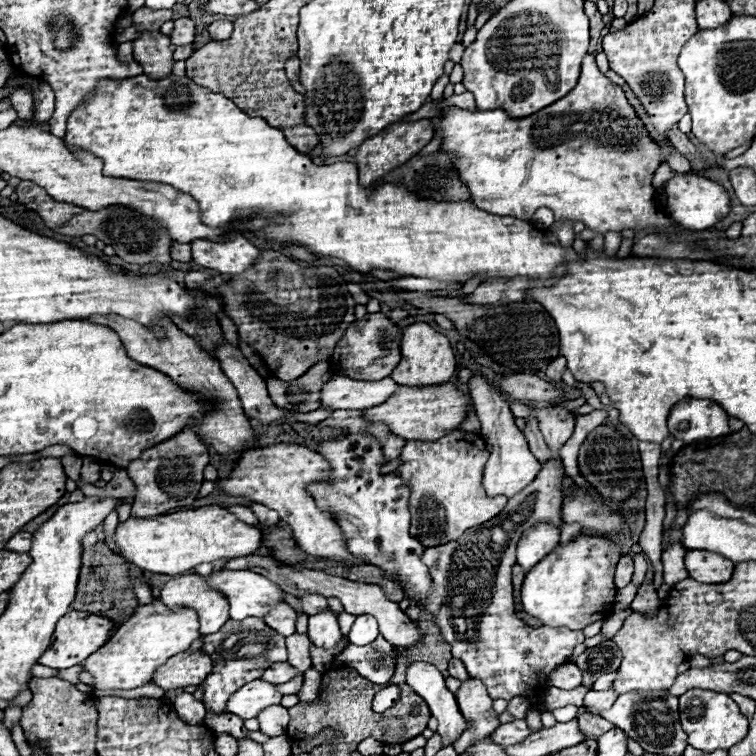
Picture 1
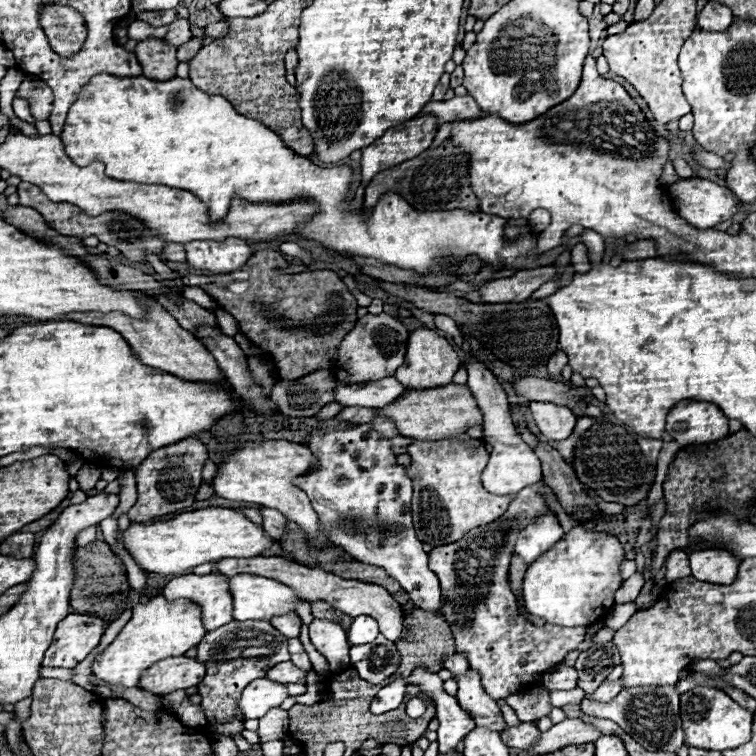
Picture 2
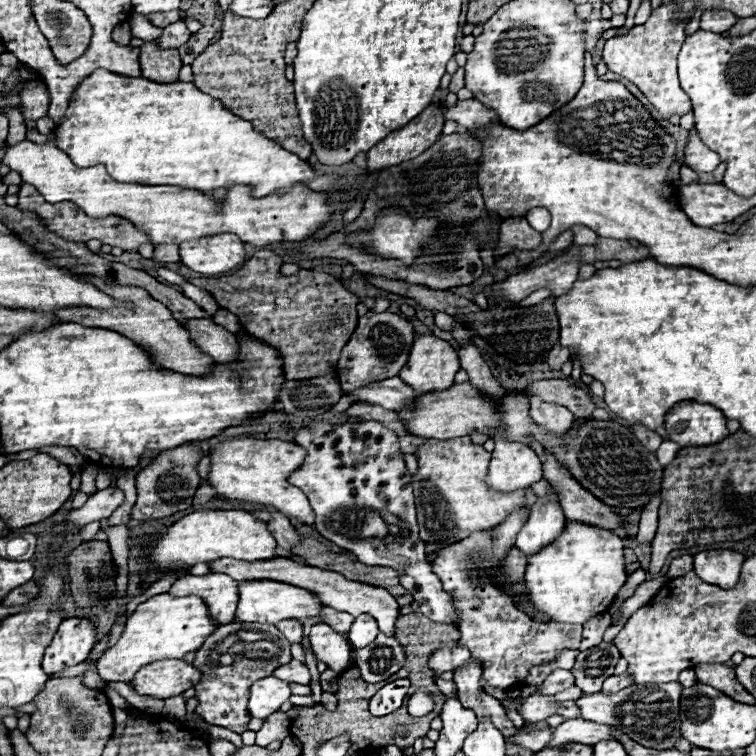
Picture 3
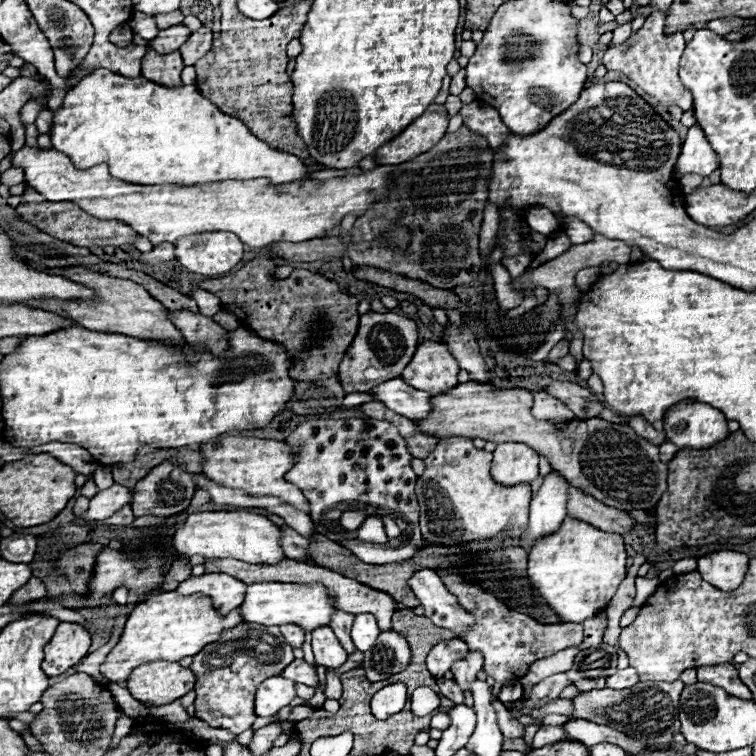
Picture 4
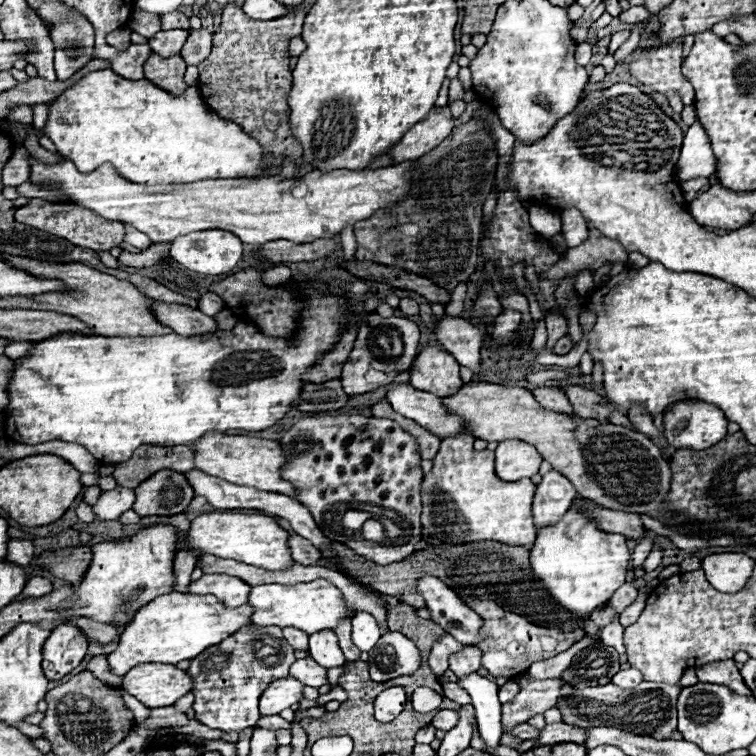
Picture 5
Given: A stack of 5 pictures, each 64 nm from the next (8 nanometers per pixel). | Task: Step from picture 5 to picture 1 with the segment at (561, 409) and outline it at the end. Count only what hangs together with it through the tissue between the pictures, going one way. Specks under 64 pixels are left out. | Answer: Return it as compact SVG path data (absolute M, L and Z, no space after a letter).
M536 408L540 430L552 452L552 458L542 464L536 482L528 484L516 498L510 498L506 508L480 526L466 530L458 540L442 546L426 548L422 562L432 576L432 590L424 610L434 616L436 626L452 648L452 658L464 662L468 676L478 678L488 688L490 698L512 700L514 696L540 698L546 692L546 680L552 670L562 666L576 644L584 642L582 630L568 628L530 628L514 610L510 570L516 564L516 544L528 528L536 524L552 524L562 528L562 460L560 448L572 436L574 412Z

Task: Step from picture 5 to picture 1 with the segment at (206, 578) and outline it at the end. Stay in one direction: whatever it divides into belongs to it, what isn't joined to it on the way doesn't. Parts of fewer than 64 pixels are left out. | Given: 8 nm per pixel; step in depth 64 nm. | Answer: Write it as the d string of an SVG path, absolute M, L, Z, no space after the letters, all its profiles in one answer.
M184 574L170 580L160 594L160 600L168 608L192 608L200 620L200 634L218 632L230 618L224 598L216 590L208 590L198 574Z

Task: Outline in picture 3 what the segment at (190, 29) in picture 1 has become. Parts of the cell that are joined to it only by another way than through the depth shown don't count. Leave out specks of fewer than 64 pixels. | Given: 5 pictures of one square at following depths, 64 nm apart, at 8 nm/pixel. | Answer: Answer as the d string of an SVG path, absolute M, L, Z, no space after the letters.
M178 20L172 26L166 26L162 36L158 38L160 46L168 46L168 48L180 48L188 40L190 40L190 32L188 32L184 20Z

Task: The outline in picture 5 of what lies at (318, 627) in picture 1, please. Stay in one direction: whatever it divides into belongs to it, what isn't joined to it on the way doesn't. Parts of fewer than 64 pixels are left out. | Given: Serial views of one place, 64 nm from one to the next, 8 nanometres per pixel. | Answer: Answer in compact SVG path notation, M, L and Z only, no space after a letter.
M320 630L310 636L310 656L324 668L338 668L346 662L338 638L332 630Z

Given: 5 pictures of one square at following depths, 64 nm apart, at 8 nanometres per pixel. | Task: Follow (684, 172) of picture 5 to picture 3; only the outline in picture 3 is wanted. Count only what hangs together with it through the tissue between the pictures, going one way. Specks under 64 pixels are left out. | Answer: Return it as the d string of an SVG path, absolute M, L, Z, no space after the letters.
M692 128L692 130L690 130L690 142L688 142L686 152L684 152L684 164L690 166L690 168L696 170L696 172L714 172L720 162L722 162L720 156L718 156L716 152L708 150L708 148L700 142L696 130Z

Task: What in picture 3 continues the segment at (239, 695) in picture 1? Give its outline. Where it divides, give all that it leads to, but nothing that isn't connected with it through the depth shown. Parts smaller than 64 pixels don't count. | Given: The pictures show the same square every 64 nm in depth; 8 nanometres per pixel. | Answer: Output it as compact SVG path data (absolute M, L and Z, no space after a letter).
M272 676L256 680L250 686L248 714L252 718L268 718L272 712L280 710L280 706L288 698L290 698L288 682L276 682L276 678L272 678Z

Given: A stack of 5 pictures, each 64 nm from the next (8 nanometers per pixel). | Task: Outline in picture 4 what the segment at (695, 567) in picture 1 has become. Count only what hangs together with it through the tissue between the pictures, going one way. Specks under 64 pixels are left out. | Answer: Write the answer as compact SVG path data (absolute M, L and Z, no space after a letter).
M718 550L698 558L698 572L718 590L730 592L740 586L748 570L748 556L734 550Z

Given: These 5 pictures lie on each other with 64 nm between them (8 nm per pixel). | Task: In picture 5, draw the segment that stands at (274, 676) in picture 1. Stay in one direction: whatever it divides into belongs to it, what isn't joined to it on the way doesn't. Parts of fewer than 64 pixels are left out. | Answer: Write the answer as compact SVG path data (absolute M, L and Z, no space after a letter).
M312 658L296 660L296 662L290 666L288 676L296 678L296 680L300 680L302 684L312 686L312 688L320 688L320 686L328 684L328 680L326 680L326 668L322 668L320 664L316 664Z

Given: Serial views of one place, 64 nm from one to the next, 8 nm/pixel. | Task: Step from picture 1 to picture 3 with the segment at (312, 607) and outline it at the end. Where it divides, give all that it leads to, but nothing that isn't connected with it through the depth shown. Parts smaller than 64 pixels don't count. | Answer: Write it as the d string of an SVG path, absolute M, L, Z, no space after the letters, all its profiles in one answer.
M322 606L322 608L320 608L320 618L322 618L326 624L330 624L334 630L342 632L342 634L346 634L346 632L350 630L352 622L354 622L354 618L352 618L350 614L332 610L332 608L328 608L328 606Z

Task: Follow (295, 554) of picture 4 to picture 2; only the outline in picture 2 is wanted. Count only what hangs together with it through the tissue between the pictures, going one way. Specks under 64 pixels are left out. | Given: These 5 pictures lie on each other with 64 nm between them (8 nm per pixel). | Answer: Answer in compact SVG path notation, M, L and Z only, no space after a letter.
M260 508L262 512L262 528L264 532L274 538L274 540L280 540L284 534L286 534L286 518L278 512L278 510L270 510L270 508Z

